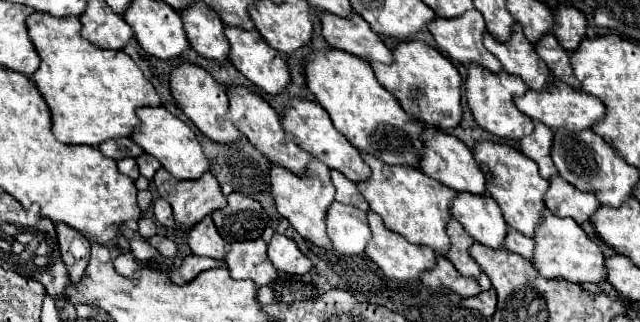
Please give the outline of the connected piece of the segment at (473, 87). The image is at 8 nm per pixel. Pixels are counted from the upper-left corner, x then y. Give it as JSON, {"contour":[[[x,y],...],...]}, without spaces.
{"contour":[[[471,63],[467,69],[465,99],[473,113],[473,119],[477,121],[479,127],[487,129],[489,133],[493,133],[497,137],[519,141],[523,135],[529,135],[533,131],[531,119],[527,115],[523,115],[513,103],[513,95],[523,95],[525,91],[527,91],[527,85],[519,77],[507,75],[505,71],[491,73],[485,67],[479,67],[479,63]]]}

